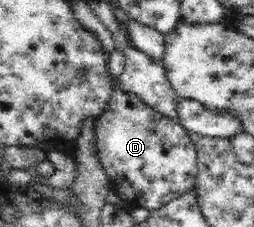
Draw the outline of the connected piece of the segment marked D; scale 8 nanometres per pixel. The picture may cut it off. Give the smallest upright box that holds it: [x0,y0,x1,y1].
[94,84,198,211]

